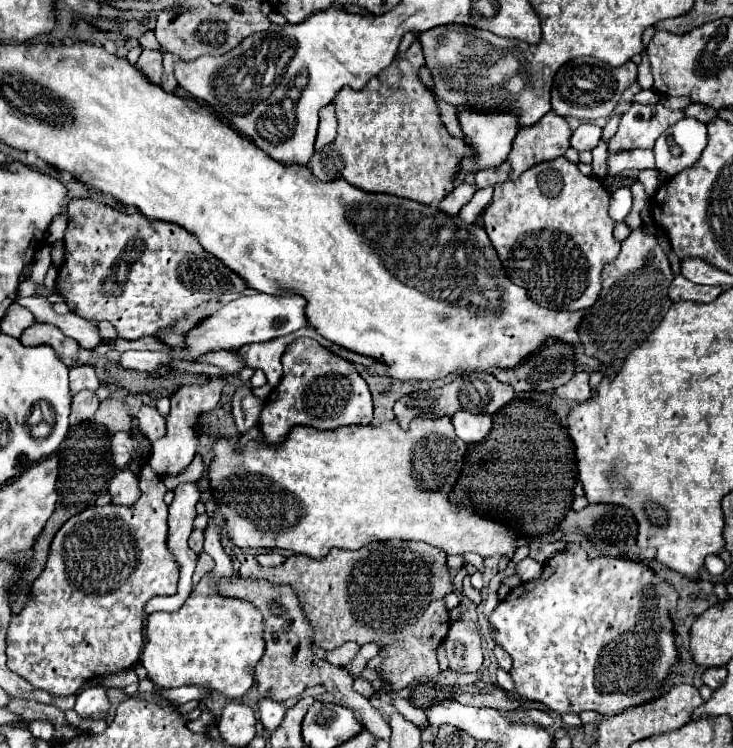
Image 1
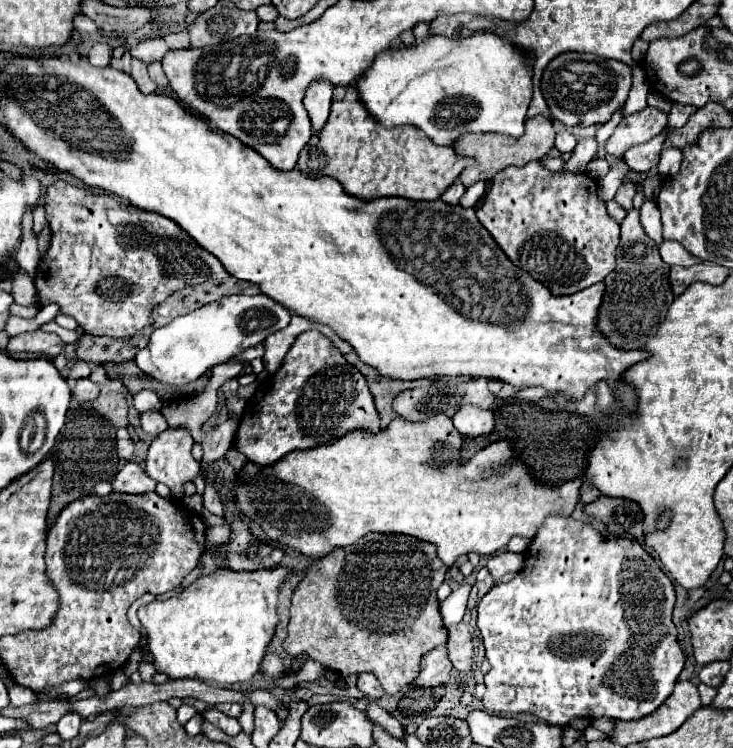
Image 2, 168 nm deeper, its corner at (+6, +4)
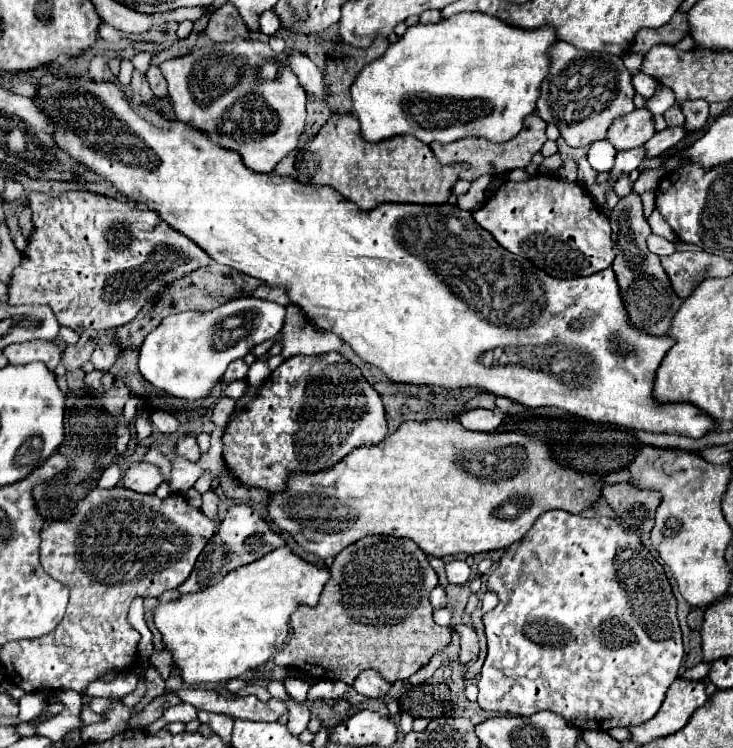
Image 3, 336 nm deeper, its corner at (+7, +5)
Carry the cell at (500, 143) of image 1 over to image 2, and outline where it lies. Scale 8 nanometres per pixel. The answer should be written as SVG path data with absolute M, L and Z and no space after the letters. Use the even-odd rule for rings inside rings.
M475 33L469 39L461 39L461 43L445 37L427 37L417 41L415 47L379 53L371 69L357 81L357 91L365 107L369 107L369 113L385 127L415 125L427 135L505 133L511 137L521 137L525 133L523 123L533 95L529 57L517 53L509 41L501 41L495 33Z

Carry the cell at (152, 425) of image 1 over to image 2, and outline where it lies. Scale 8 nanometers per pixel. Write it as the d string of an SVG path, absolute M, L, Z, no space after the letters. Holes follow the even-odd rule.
M143 411L141 413L141 429L145 433L149 433L149 435L155 437L155 435L163 433L167 427L169 425L167 425L165 417L161 415L161 411Z

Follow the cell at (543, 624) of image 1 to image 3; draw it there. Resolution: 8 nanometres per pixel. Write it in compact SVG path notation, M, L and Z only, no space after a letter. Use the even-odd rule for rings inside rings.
M550 510L544 512L530 532L512 544L506 554L500 560L500 566L496 566L488 574L486 588L494 594L498 594L498 606L484 614L484 624L486 624L486 638L488 638L488 656L482 666L482 678L478 680L478 704L482 710L490 712L500 712L508 716L532 716L540 710L550 710L560 714L564 720L570 724L576 724L582 730L602 730L608 732L610 728L622 726L640 726L648 722L652 716L662 706L664 694L668 686L678 678L678 670L684 658L684 648L682 648L682 634L676 618L676 598L672 594L672 586L666 578L666 572L662 564L650 554L650 550L642 544L640 536L636 532L628 532L620 526L618 520L614 518L604 518L604 516L592 516L584 518L578 514L570 514L564 510Z

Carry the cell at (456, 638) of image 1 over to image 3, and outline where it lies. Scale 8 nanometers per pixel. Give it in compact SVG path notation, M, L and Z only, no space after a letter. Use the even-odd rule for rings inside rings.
M456 626L456 632L460 634L460 656L458 656L458 662L460 664L468 664L472 660L476 660L478 652L480 652L480 644L478 644L478 634L472 626Z

